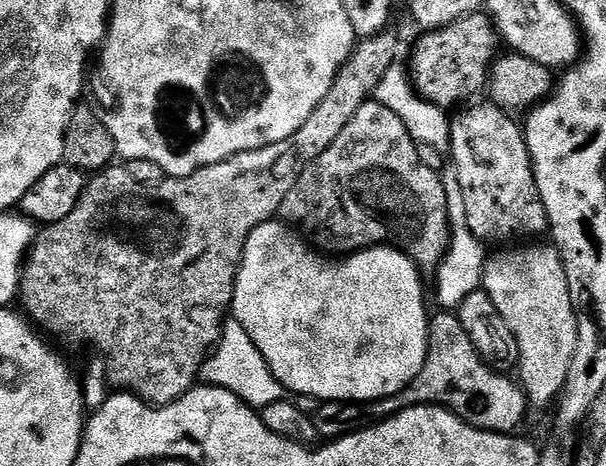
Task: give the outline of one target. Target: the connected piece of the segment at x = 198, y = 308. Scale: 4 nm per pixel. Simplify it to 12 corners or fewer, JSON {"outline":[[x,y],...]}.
{"outline":[[362,40],[285,141],[92,174],[22,310],[112,388],[196,386],[253,229],[399,58]]}

